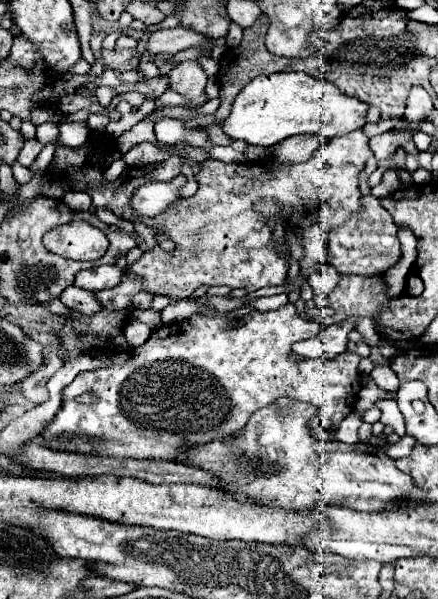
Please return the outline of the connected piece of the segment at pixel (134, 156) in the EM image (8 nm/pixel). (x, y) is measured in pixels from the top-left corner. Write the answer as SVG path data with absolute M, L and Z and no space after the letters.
M141 142L141 144L133 146L127 154L123 154L123 158L125 158L127 166L137 168L137 166L145 166L145 164L159 164L159 162L163 162L175 154L179 154L179 148L163 152L161 148L157 148L151 142Z

